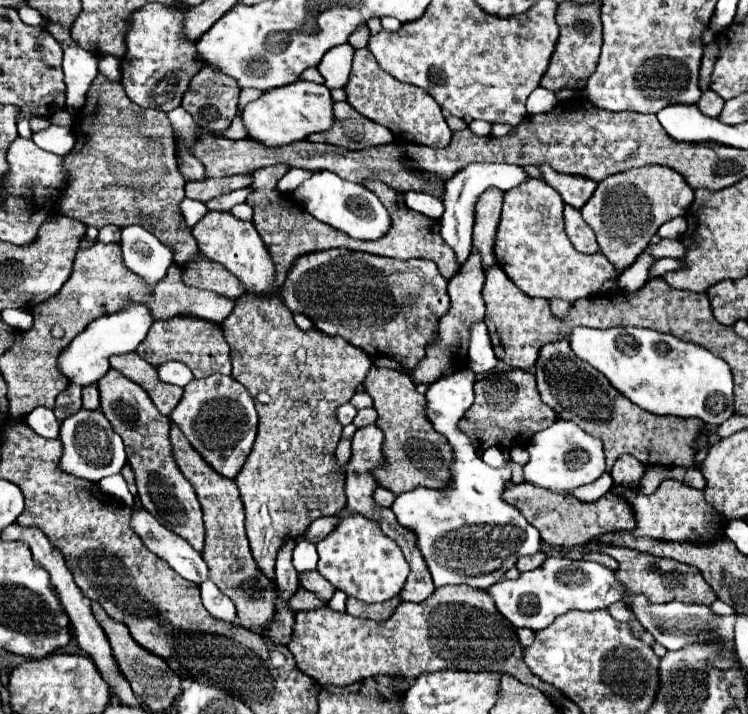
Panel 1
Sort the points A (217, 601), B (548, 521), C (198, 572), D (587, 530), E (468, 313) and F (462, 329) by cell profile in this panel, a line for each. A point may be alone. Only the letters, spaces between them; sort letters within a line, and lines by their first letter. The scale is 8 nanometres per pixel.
A
B D
C
E F

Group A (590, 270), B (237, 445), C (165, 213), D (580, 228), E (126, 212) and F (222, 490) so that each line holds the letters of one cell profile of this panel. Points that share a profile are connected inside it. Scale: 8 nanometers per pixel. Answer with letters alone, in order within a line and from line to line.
A
B
C E
D
F

